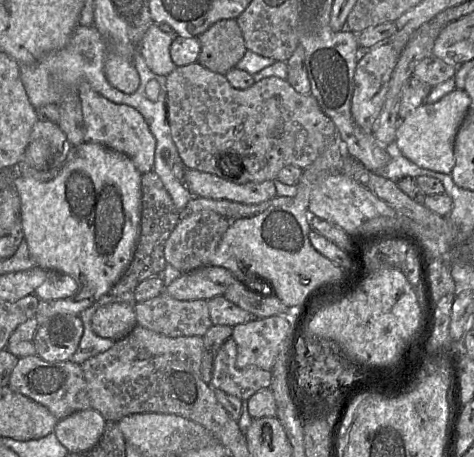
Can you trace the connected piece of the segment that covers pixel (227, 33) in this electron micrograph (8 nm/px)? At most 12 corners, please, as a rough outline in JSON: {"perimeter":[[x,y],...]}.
{"perimeter":[[236,19],[197,38],[197,62],[222,75],[247,50]]}

